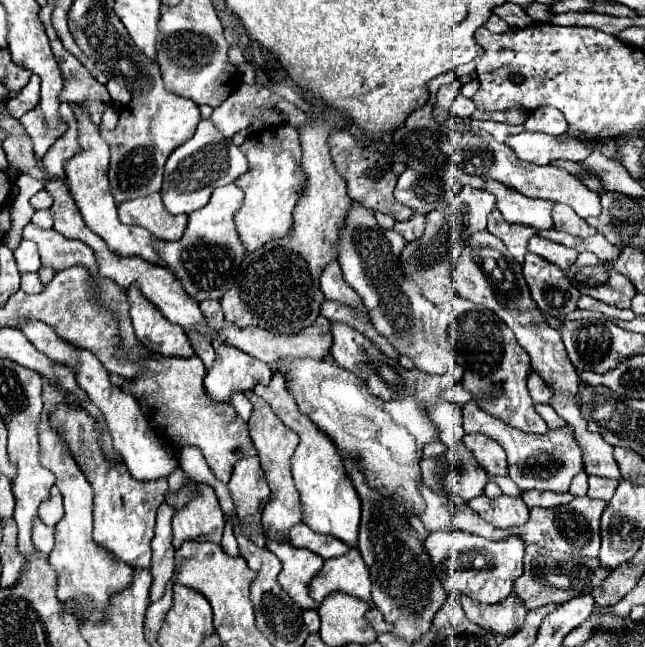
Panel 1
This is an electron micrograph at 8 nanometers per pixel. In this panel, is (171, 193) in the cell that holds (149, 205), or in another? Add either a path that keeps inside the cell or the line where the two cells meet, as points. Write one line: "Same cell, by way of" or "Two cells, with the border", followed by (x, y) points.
Two cells, with the border (159, 193), (161, 194), (162, 202), (164, 203), (166, 210), (168, 210), (170, 214), (189, 215)

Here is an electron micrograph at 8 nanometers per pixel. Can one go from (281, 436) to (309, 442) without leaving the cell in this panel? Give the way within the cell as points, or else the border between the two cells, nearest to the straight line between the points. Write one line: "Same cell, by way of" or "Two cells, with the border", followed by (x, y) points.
Two cells, with the border (265, 401), (267, 405), (270, 405), (274, 414), (300, 437), (300, 443), (291, 459), (294, 480)

